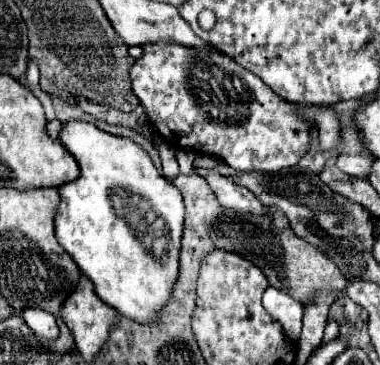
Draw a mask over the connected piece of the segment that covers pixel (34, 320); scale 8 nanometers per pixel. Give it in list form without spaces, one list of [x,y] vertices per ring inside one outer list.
[[[25,310],[23,312],[23,320],[27,322],[27,326],[41,338],[47,340],[57,340],[59,338],[59,328],[55,324],[55,316],[43,310]]]

